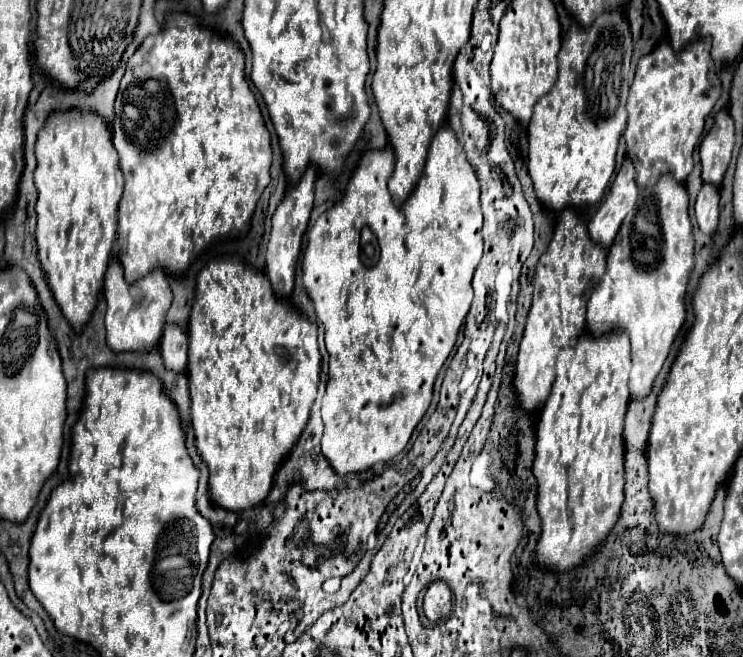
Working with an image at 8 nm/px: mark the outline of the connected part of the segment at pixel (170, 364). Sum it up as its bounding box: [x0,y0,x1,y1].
[160,325,188,373]

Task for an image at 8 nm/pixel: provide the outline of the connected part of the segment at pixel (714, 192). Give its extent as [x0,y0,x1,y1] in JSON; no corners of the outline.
[696,185,718,233]

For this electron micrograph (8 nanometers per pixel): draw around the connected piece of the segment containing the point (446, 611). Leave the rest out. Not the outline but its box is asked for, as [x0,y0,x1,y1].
[424,581,452,621]

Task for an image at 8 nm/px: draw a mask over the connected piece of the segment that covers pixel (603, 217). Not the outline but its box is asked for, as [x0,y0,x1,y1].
[588,159,638,249]

